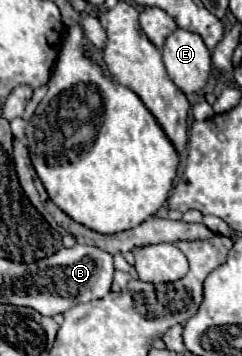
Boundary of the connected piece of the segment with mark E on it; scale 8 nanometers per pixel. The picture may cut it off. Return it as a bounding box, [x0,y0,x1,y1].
[162,29,210,93]

